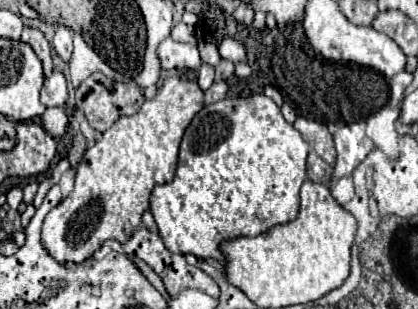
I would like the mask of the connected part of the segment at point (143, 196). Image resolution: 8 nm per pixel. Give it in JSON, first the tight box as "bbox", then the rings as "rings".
{"bbox":[42,76,204,264],"rings":[[[170,76],[152,100],[146,100],[134,116],[122,116],[82,156],[74,190],[48,212],[42,226],[42,246],[60,264],[82,264],[102,248],[106,240],[128,242],[140,228],[142,214],[150,208],[150,192],[156,184],[174,178],[182,134],[196,112],[204,108],[204,92],[194,80]]]}

